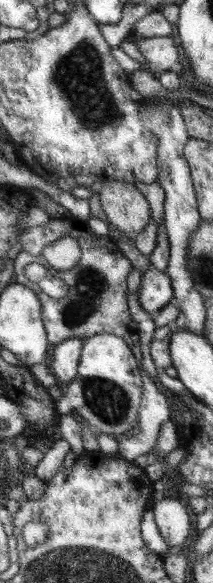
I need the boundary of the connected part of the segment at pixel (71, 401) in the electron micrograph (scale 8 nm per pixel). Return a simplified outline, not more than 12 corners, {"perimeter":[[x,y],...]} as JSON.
{"perimeter":[[124,337],[84,339],[79,375],[57,401],[125,437],[142,402]]}

